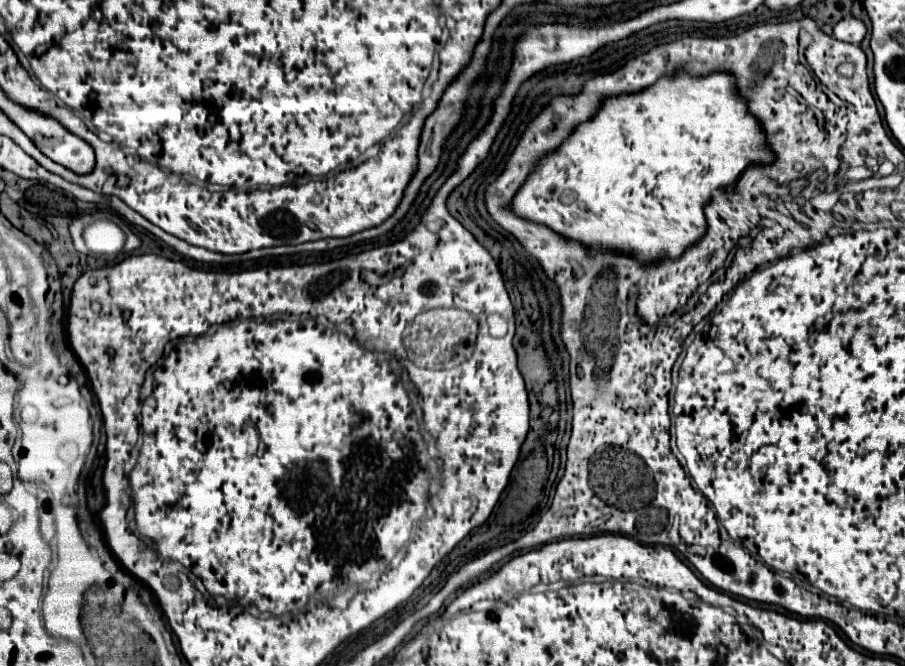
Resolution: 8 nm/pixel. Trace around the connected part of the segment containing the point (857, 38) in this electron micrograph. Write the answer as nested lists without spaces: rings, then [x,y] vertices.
[[[846,17],[834,25],[834,37],[846,43],[860,43],[866,35],[866,23],[858,17]]]

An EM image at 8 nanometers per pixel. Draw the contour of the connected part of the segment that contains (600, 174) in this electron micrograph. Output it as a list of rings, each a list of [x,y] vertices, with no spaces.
[[[678,69],[672,75],[662,75],[652,87],[644,87],[644,91],[638,91],[632,95],[628,95],[628,93],[608,95],[608,99],[604,99],[604,103],[600,103],[600,107],[598,107],[596,115],[592,115],[592,119],[578,123],[572,129],[572,135],[568,135],[568,139],[564,139],[564,143],[556,151],[550,151],[548,155],[542,155],[536,161],[536,167],[532,167],[532,175],[528,175],[528,179],[524,179],[524,183],[520,185],[520,191],[514,195],[508,209],[514,215],[520,215],[520,219],[528,219],[528,221],[540,223],[552,231],[558,231],[558,235],[562,235],[568,241],[576,241],[576,243],[584,245],[588,251],[620,253],[624,257],[638,261],[642,267],[648,267],[652,263],[660,263],[666,259],[678,259],[680,255],[684,255],[684,251],[688,247],[698,243],[706,235],[704,207],[708,205],[712,195],[716,191],[734,191],[736,179],[740,179],[740,175],[744,173],[746,167],[772,163],[772,159],[776,159],[776,153],[770,149],[770,143],[766,139],[766,131],[764,131],[762,123],[758,123],[756,115],[752,115],[752,111],[748,109],[748,99],[740,95],[738,79],[734,73],[712,71],[708,75],[692,75],[686,69]]]

